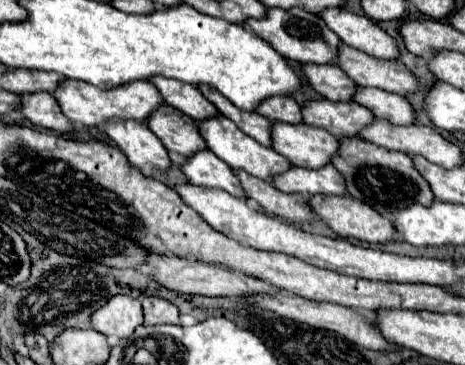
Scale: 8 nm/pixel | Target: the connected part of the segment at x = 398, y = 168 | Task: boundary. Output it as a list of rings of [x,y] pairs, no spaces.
[[[358,136],[340,138],[340,148],[336,156],[332,156],[332,164],[344,176],[348,194],[356,200],[372,204],[372,208],[384,214],[384,208],[406,208],[410,204],[432,202],[432,192],[428,190],[428,182],[420,178],[418,170],[412,166],[412,158],[404,152],[394,152],[376,144],[370,144]]]

